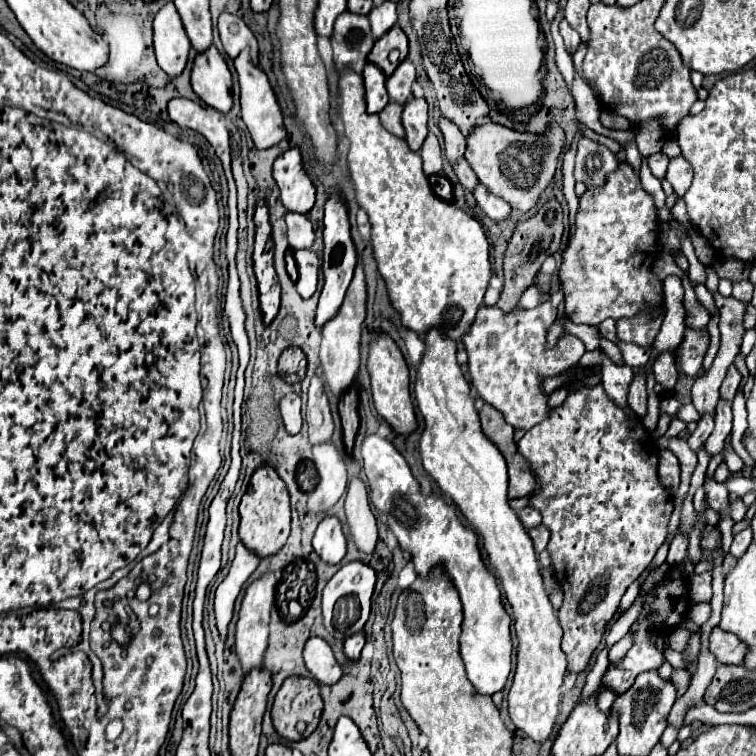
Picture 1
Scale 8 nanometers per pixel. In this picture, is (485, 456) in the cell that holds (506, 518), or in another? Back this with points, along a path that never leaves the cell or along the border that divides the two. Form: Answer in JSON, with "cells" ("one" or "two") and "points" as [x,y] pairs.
{"cells":"one","points":[[493,488]]}

